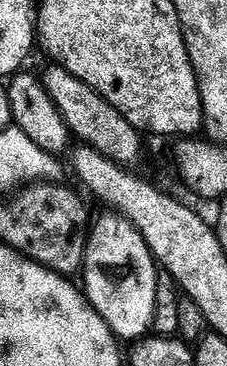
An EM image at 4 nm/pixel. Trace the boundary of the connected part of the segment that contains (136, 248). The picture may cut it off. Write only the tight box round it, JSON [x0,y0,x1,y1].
[80,214,159,342]

